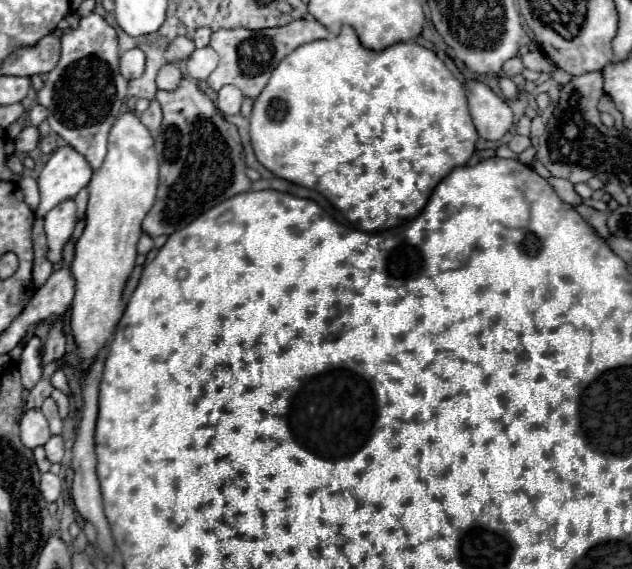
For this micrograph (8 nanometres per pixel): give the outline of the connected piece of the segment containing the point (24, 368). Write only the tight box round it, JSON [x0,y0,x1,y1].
[18,338,42,390]

